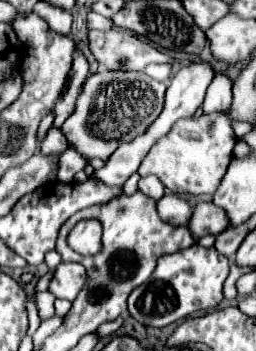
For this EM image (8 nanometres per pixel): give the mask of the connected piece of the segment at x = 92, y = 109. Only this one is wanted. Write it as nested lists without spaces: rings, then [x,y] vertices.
[[[102,70],[86,78],[78,104],[70,118],[64,122],[64,136],[80,156],[86,160],[108,156],[124,142],[146,132],[146,128],[160,116],[164,106],[166,86],[158,80],[148,78],[144,72],[110,72]]]

